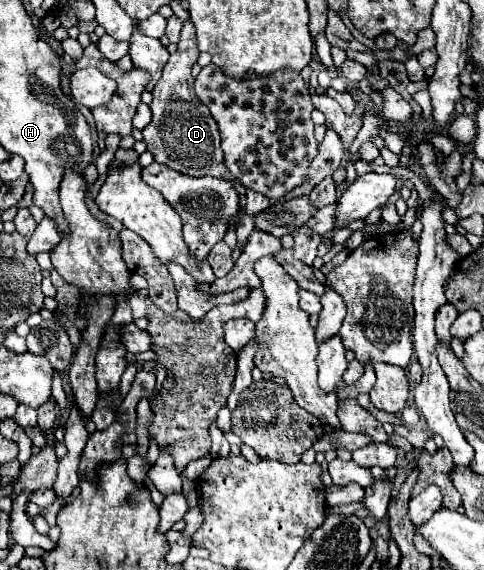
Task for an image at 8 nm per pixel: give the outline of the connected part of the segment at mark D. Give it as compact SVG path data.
M185 23L181 31L181 41L177 43L177 51L169 57L161 81L153 89L153 121L143 129L143 141L147 149L153 153L157 163L163 163L183 175L191 177L223 177L235 181L235 177L225 169L223 151L221 151L221 137L215 119L211 117L209 109L197 99L193 93L193 75L191 67L197 63L199 49L195 41L195 27L193 23Z

